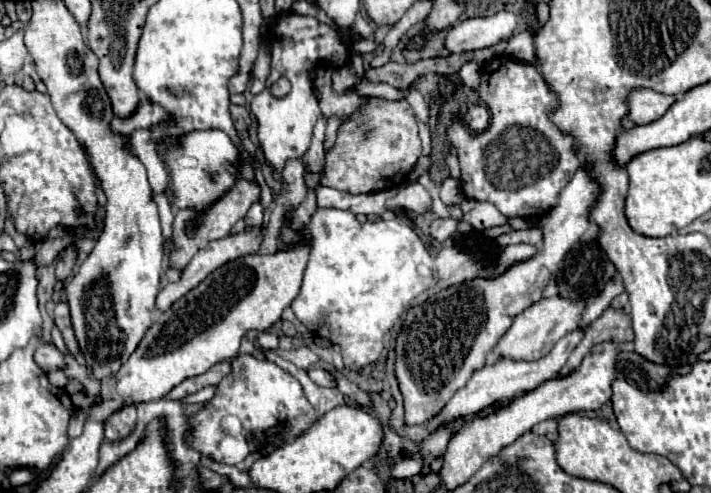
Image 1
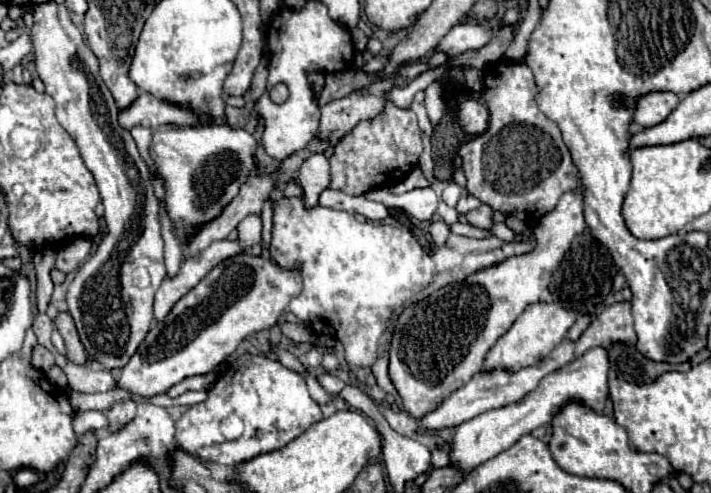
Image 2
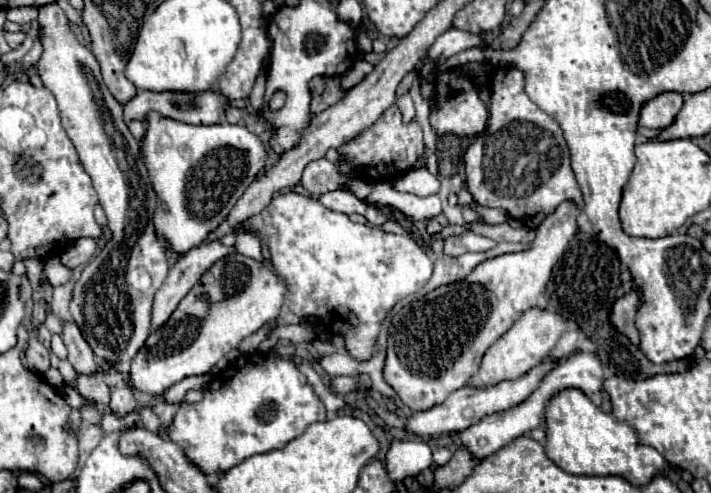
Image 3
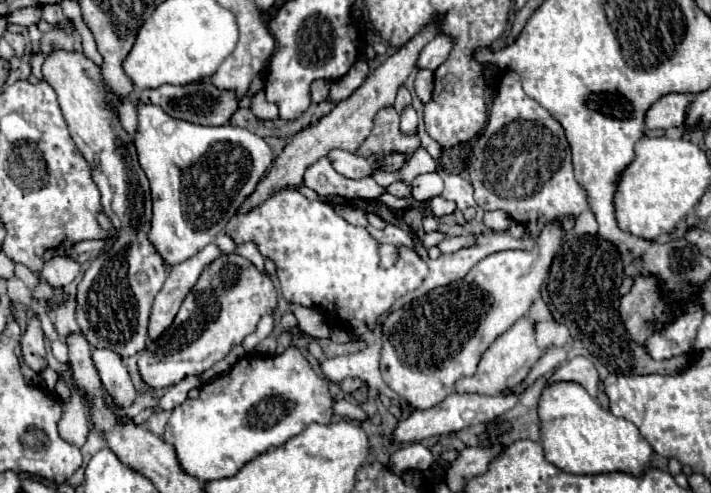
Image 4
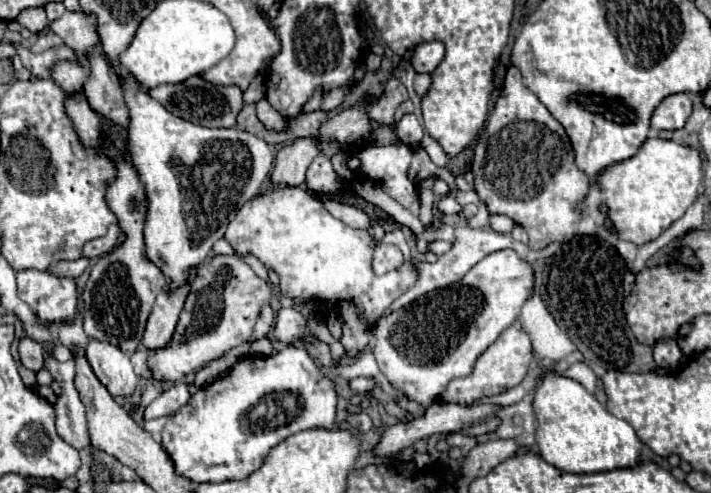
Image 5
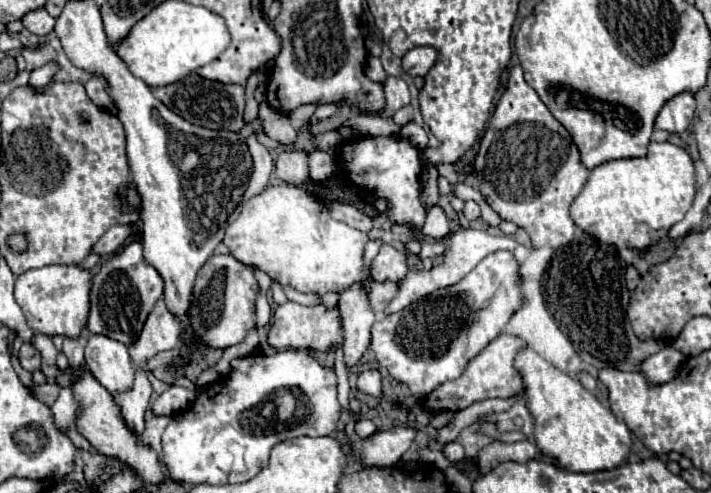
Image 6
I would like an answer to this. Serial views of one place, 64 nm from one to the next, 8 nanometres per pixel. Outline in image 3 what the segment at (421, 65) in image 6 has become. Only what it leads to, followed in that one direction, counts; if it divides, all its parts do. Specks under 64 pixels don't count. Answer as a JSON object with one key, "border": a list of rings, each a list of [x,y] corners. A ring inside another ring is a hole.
{"border":[[[450,28],[448,32],[444,32],[428,50],[428,58],[432,62],[444,62],[450,56],[468,50],[468,48],[476,48],[476,46],[484,46],[484,36],[482,34],[474,34],[468,30],[458,30],[458,28]]]}

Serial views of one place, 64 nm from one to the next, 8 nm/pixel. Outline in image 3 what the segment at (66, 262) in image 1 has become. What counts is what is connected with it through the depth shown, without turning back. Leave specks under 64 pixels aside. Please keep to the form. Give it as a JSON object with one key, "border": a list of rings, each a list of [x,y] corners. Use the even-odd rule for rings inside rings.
{"border":[[[78,238],[78,240],[60,256],[60,262],[62,262],[66,268],[82,266],[82,264],[86,264],[86,262],[94,256],[96,246],[98,246],[98,244],[96,244],[94,238]]]}

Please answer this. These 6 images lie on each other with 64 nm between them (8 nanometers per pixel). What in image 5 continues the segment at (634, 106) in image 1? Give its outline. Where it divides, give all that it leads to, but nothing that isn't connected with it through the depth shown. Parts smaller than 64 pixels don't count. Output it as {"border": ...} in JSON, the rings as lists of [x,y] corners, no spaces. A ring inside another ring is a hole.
{"border":[[[688,94],[666,96],[654,110],[650,126],[654,130],[678,130],[684,128],[686,120],[692,114],[692,100]]]}

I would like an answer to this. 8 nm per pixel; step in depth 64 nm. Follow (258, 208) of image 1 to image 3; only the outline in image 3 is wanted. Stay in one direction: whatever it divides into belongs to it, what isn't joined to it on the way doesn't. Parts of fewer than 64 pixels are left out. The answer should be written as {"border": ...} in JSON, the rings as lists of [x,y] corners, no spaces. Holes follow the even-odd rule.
{"border":[[[240,228],[236,232],[236,250],[248,258],[254,258],[258,262],[262,262],[262,250],[260,250],[260,238],[258,234],[254,234],[248,228]]]}

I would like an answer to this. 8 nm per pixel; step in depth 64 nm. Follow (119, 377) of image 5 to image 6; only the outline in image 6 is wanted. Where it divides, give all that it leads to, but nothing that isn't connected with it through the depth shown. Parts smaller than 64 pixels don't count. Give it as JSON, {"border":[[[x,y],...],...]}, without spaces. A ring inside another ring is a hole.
{"border":[[[90,334],[88,338],[88,346],[86,346],[86,368],[94,374],[94,378],[106,386],[106,390],[110,390],[112,394],[116,392],[126,392],[130,390],[130,386],[134,384],[134,364],[130,362],[130,354],[128,348],[112,338],[106,336],[98,336],[98,334]]]}

